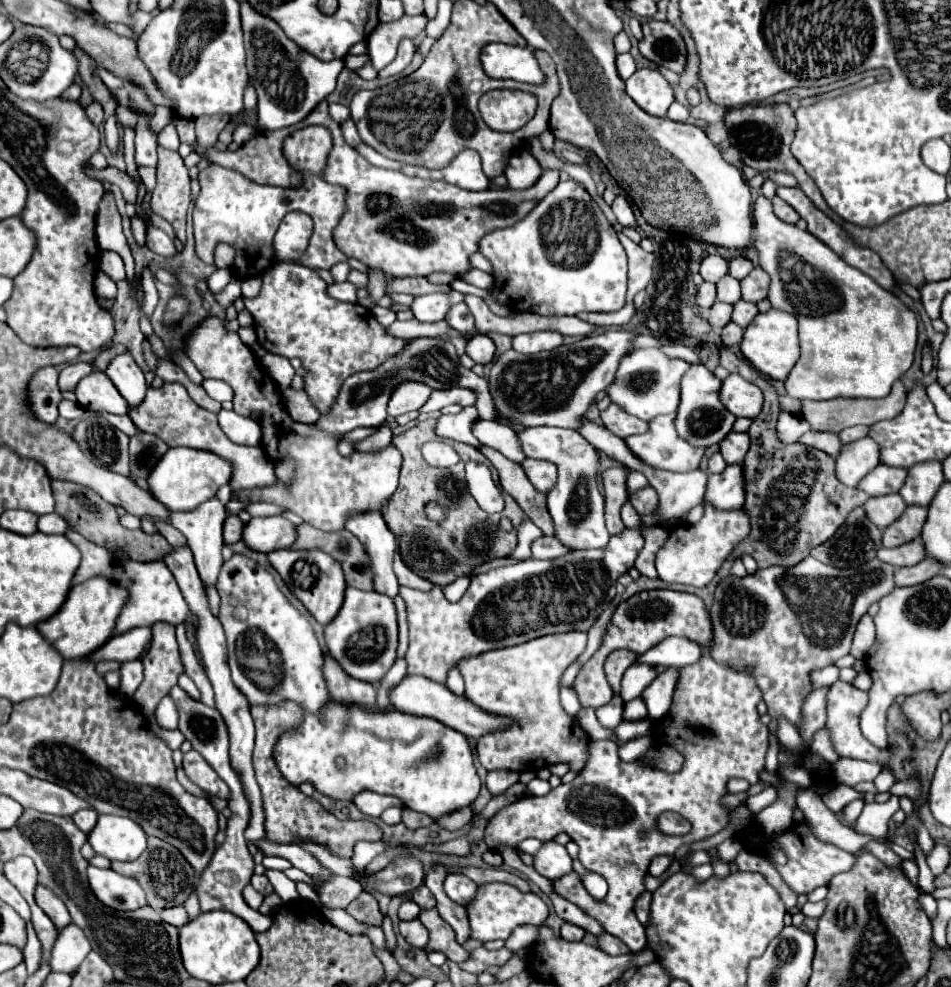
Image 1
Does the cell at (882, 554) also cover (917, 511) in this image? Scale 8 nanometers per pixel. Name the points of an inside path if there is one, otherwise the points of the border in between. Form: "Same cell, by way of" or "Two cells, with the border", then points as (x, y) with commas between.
Two cells, with the border (882, 547), (888, 549), (896, 548), (897, 546), (902, 546), (903, 544), (909, 543), (911, 540), (915, 540), (915, 538), (920, 537)

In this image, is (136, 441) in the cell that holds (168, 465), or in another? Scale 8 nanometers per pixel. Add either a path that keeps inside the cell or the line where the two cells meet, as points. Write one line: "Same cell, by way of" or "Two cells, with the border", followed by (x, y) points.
Two cells, with the border (146, 481), (149, 472), (153, 470), (155, 464), (157, 464), (157, 462), (167, 453), (167, 450), (169, 450), (170, 447)

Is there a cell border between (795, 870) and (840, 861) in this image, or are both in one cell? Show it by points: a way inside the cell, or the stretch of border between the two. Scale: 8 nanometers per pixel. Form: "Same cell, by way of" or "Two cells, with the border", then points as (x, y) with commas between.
Same cell, by way of (805, 874)

